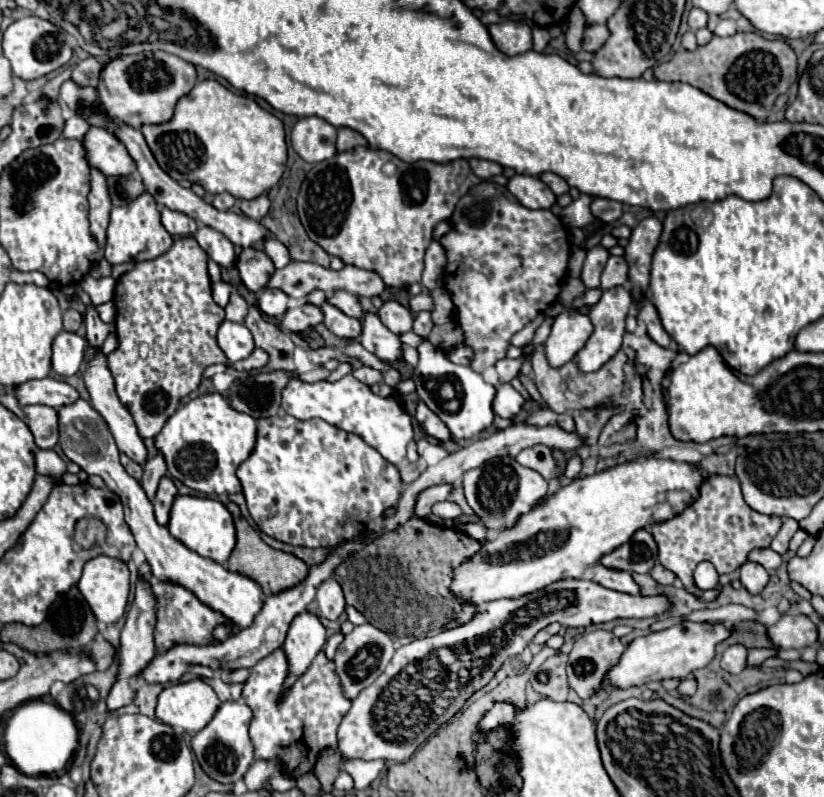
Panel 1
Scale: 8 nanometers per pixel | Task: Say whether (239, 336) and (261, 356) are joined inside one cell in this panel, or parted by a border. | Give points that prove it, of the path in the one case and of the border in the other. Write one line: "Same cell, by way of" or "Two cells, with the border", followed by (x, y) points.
Two cells, with the border (232, 365), (233, 363), (239, 362), (240, 360), (245, 360), (246, 358), (249, 358), (250, 354), (252, 354), (252, 352), (255, 349)

